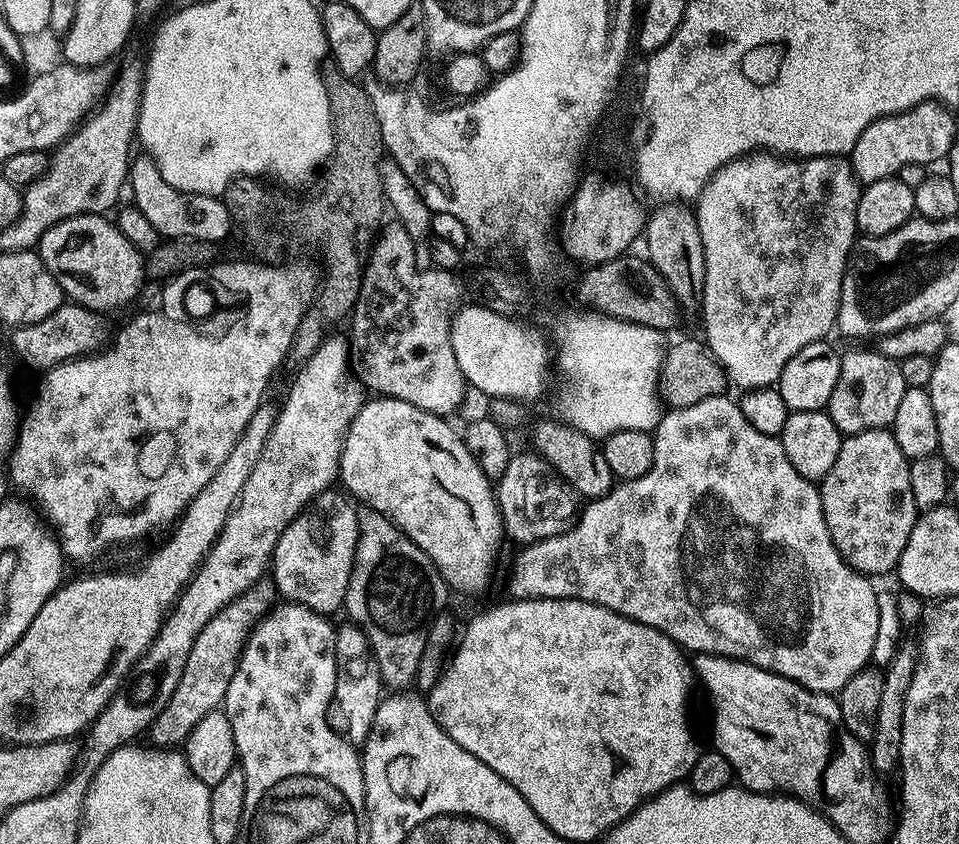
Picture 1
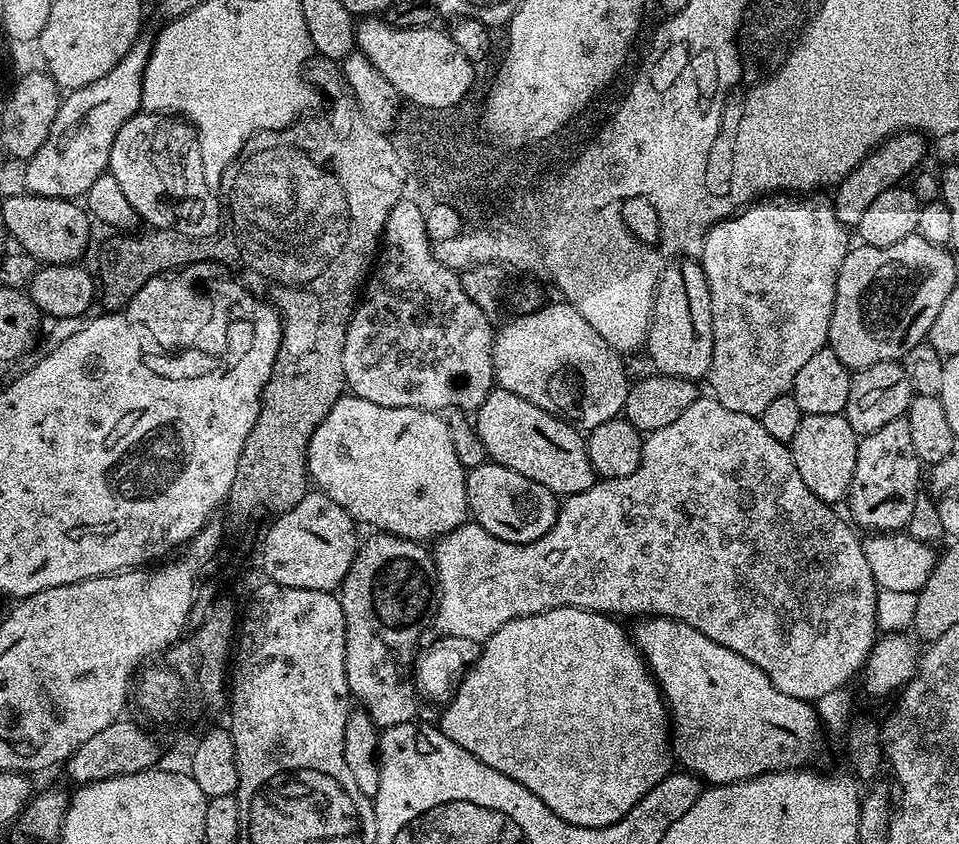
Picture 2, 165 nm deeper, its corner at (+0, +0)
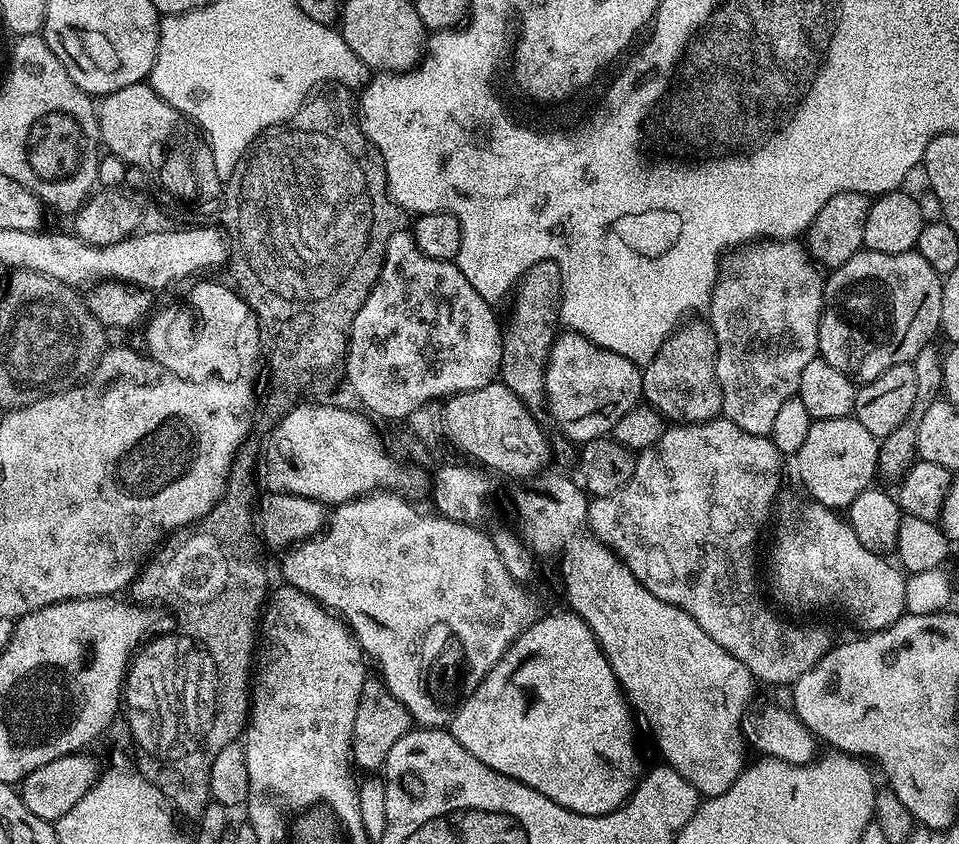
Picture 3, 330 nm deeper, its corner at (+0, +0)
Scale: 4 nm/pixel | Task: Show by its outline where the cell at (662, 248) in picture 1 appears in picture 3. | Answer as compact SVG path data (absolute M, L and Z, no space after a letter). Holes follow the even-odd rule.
M707 319L681 323L643 369L643 399L672 422L714 420L722 412L716 377L716 335Z

